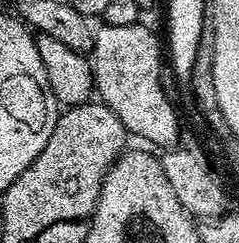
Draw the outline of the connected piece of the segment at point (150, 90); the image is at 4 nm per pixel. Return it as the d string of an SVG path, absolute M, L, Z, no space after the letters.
M142 22L132 26L102 24L95 31L94 46L88 56L92 61L96 92L101 103L107 104L116 114L116 118L120 118L120 122L131 137L139 136L150 144L174 146L179 143L179 109L175 101L170 101L162 89L163 45L161 43L158 45L157 34L152 29L145 28L144 24Z

